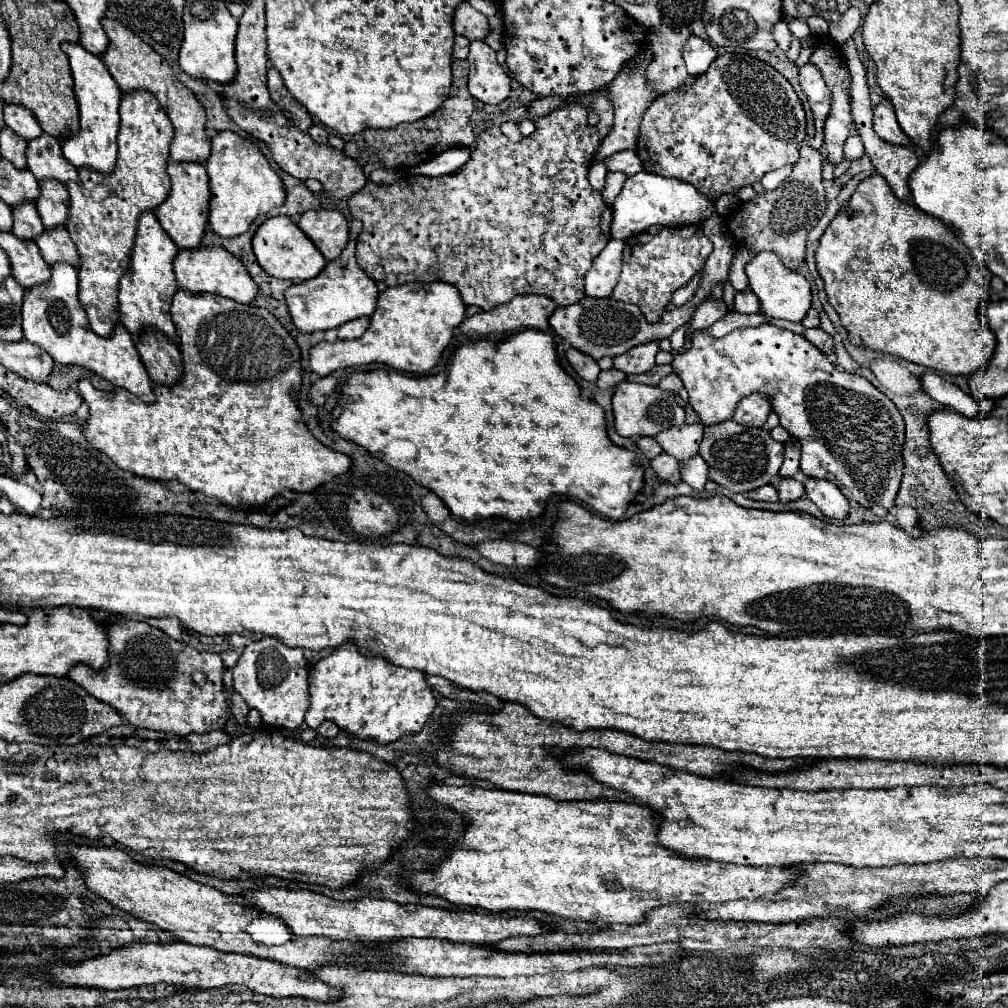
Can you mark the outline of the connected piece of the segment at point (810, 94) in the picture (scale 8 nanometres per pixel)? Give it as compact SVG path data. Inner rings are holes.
M807 63L799 69L799 83L807 95L807 101L813 111L813 123L815 123L815 135L809 145L813 149L821 149L823 123L825 123L825 115L829 113L829 107L831 107L831 95L829 95L829 89L825 87L825 81L821 79L821 73L815 67L811 67L811 63Z

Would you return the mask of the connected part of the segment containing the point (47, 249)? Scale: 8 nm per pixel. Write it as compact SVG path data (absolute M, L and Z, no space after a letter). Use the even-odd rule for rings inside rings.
M55 227L55 229L45 229L37 239L35 239L43 259L51 263L65 261L73 267L79 267L79 255L75 243L71 243L71 237L65 227Z

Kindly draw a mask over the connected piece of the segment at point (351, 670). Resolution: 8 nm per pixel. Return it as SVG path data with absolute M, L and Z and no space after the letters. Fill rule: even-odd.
M345 643L343 647L335 649L329 657L321 659L319 663L311 667L307 693L309 693L309 709L305 713L305 721L309 727L315 729L323 721L333 721L339 729L351 733L353 737L371 739L379 745L387 745L405 735L419 733L437 705L433 691L425 683L425 673L415 671L415 669L397 667L381 657L365 657L361 655L355 643Z

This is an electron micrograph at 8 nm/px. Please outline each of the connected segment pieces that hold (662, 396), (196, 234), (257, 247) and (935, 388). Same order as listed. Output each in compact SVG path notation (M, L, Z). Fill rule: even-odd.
M623 381L615 387L613 395L613 427L621 437L655 437L657 433L681 425L685 421L685 411L673 399L673 393L661 391L659 387L637 385Z
M167 163L167 173L171 179L171 191L167 199L153 211L165 233L173 239L173 243L179 249L193 249L199 247L203 241L203 231L207 225L207 209L209 209L209 183L207 183L207 171L203 163Z
M285 215L269 217L259 225L257 233L253 235L253 253L267 275L277 279L289 279L293 283L317 277L327 263L325 257L317 251L317 247L309 243L309 237Z
M923 373L923 375L919 377L919 381L921 381L921 385L923 385L923 391L925 391L931 399L935 399L935 401L943 403L945 407L951 407L951 409L955 409L955 411L959 411L959 413L965 413L965 417L975 417L977 411L983 413L985 409L993 407L993 403L995 403L995 401L981 401L981 403L977 405L967 393L963 393L957 385L945 381L945 379L939 377L937 373Z

